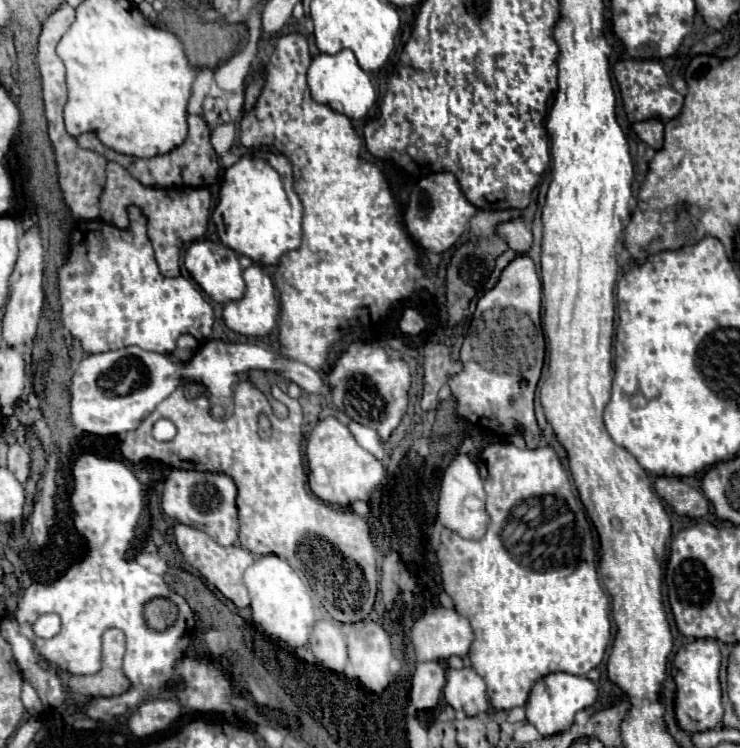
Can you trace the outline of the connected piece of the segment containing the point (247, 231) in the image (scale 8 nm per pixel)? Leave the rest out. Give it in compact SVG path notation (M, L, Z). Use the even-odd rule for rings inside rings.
M244 156L234 166L224 170L219 200L211 216L211 220L217 227L220 241L228 248L236 250L238 254L248 256L254 262L262 262L262 264L268 264L268 266L278 264L278 260L284 252L296 250L302 243L302 220L304 217L302 202L300 200L300 208L294 208L294 202L290 202L290 198L284 190L284 182L280 180L278 172L262 158Z

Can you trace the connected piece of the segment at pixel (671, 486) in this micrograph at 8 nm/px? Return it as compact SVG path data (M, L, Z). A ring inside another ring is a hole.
M660 476L654 482L654 488L658 496L662 496L678 516L690 516L690 518L702 518L708 514L708 500L702 492L694 490L692 486L684 484L678 478Z

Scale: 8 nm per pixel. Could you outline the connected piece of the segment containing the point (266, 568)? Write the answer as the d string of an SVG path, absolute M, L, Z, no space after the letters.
M266 554L258 558L246 572L244 584L250 592L250 608L254 622L264 628L266 634L276 636L292 648L304 646L314 626L314 598L308 582L304 582L286 560L280 560L276 554Z

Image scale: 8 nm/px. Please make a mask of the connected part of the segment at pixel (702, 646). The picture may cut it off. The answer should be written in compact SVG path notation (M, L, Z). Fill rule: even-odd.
M698 638L682 646L672 662L672 678L678 688L676 696L676 720L686 732L704 732L714 728L724 714L722 692L720 692L720 646L714 638Z

